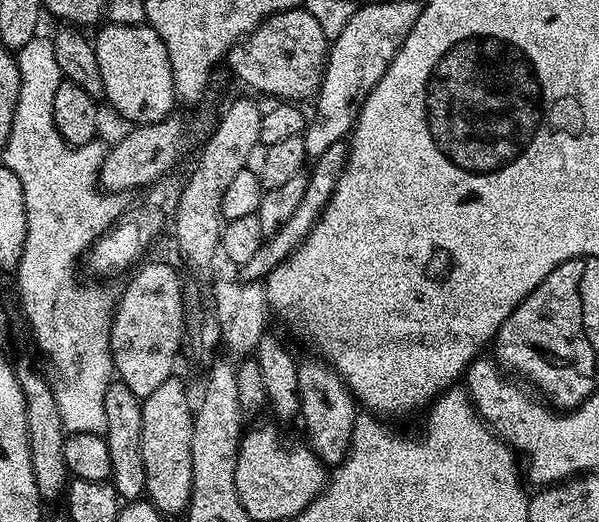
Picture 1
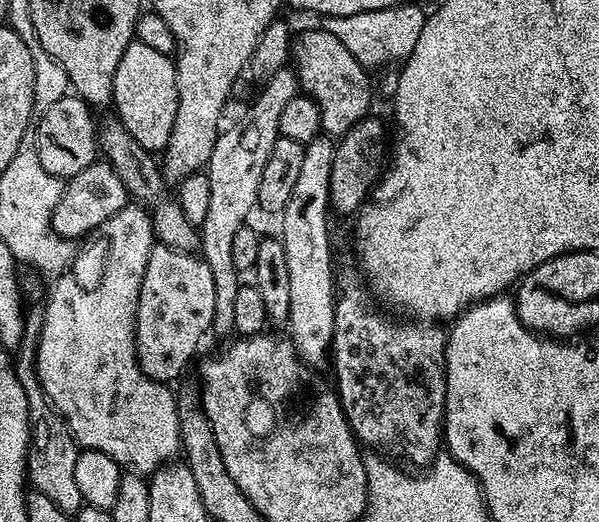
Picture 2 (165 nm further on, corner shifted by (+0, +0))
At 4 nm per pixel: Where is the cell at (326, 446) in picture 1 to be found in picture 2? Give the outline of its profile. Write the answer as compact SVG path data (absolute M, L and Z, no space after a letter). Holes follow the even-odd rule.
M321 134L304 145L302 167L294 185L294 194L279 213L278 239L284 244L290 273L290 314L287 335L305 364L327 365L334 338L334 310L336 309L336 276L332 272L332 236L328 233L330 215L330 170L336 144Z

